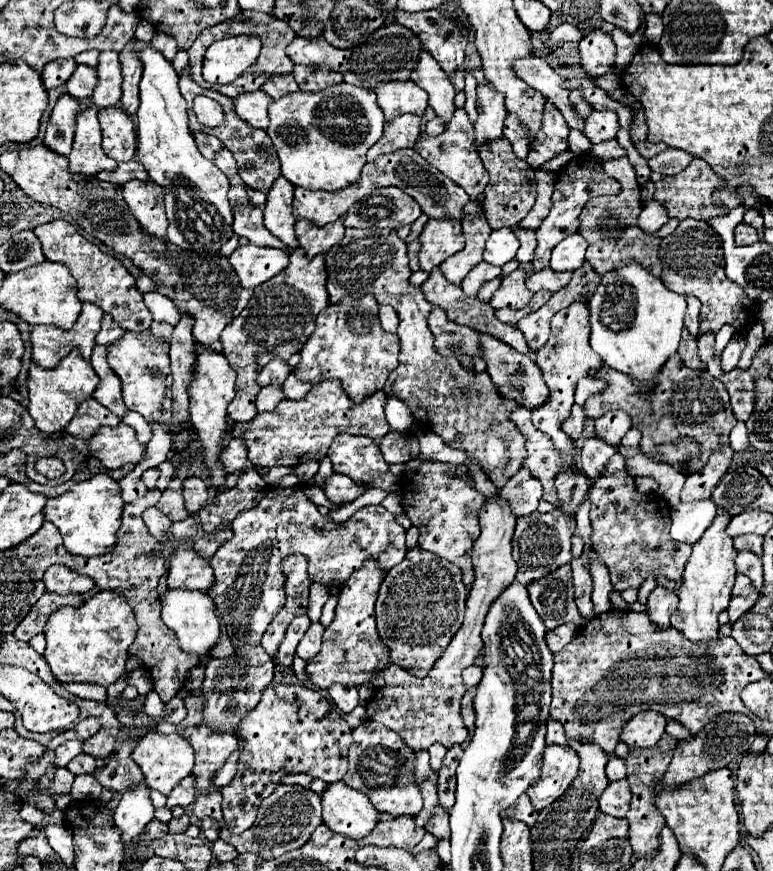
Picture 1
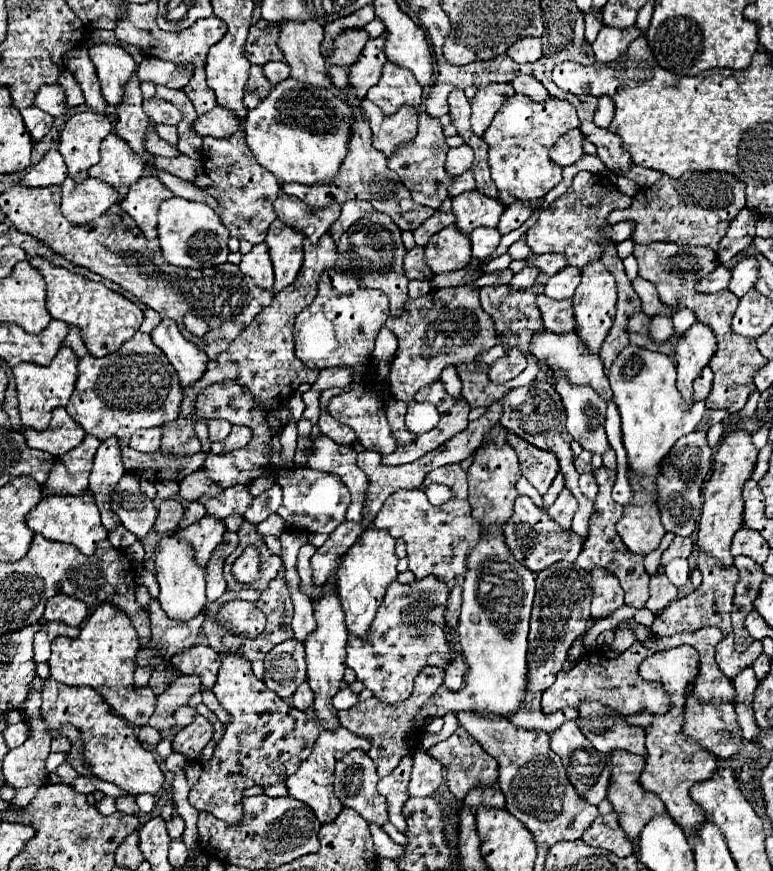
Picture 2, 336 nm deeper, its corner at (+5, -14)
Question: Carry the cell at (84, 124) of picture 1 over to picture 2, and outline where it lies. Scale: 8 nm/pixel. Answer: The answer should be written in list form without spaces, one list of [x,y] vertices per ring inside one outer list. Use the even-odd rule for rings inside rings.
[[[75,113],[61,129],[59,151],[67,163],[69,177],[75,183],[89,179],[89,167],[99,163],[99,145],[105,135],[113,131],[113,125],[105,113]]]

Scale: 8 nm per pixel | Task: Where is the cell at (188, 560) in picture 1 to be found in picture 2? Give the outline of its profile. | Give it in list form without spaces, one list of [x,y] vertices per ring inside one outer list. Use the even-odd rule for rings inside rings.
[[[205,515],[201,521],[185,527],[185,529],[179,529],[175,533],[175,539],[187,541],[195,553],[195,561],[201,567],[205,567],[213,549],[223,541],[223,533],[225,533],[223,521],[219,521],[211,515]]]

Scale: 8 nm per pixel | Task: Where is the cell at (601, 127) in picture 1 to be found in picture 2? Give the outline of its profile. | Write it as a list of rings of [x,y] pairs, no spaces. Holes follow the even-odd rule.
[[[571,129],[567,135],[563,135],[555,147],[551,149],[551,159],[555,163],[559,163],[561,167],[567,167],[567,165],[573,165],[575,161],[581,159],[583,155],[583,139],[585,135],[579,131],[579,129]]]

